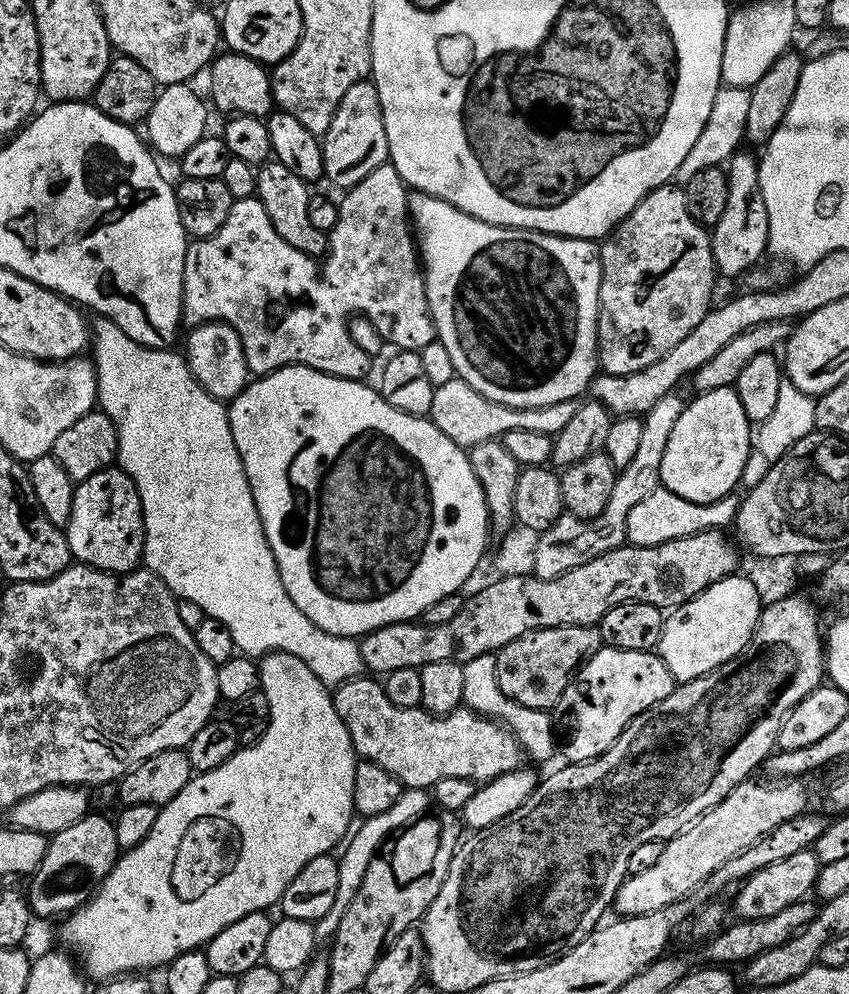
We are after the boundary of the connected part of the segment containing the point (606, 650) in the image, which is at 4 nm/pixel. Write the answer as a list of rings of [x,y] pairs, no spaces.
[[[601,646],[576,673],[558,698],[554,712],[560,715],[558,724],[572,732],[559,745],[558,752],[568,762],[593,760],[601,756],[622,734],[622,730],[638,714],[662,702],[672,692],[674,681],[670,670],[655,651],[635,652]]]

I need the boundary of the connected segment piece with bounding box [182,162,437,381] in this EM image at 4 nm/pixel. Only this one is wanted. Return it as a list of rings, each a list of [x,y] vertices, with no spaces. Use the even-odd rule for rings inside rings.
[[[390,162],[382,163],[374,170],[370,170],[370,174],[366,174],[366,178],[362,178],[362,182],[358,182],[353,188],[347,189],[343,193],[344,200],[339,201],[338,222],[332,227],[329,235],[328,250],[323,257],[322,263],[324,265],[321,268],[316,265],[319,263],[313,257],[302,254],[302,250],[294,250],[294,246],[290,246],[290,242],[286,242],[286,238],[282,238],[282,234],[278,234],[278,230],[274,230],[274,226],[270,222],[270,214],[266,214],[262,202],[256,199],[255,196],[233,200],[230,206],[230,218],[226,218],[226,222],[222,222],[222,227],[218,231],[209,236],[193,239],[187,245],[184,253],[184,269],[182,270],[182,282],[184,283],[183,323],[189,329],[196,328],[199,324],[205,324],[211,320],[221,320],[230,326],[234,326],[234,330],[238,330],[238,334],[242,338],[242,350],[246,354],[248,370],[253,377],[265,376],[274,370],[285,368],[291,364],[304,364],[307,368],[313,368],[334,377],[342,377],[344,380],[363,381],[367,379],[366,376],[370,370],[372,360],[353,342],[353,338],[348,332],[349,319],[353,314],[362,314],[368,319],[377,328],[382,340],[389,345],[390,343],[393,344],[391,346],[393,349],[419,352],[422,346],[430,346],[430,342],[437,339],[436,327],[432,321],[430,306],[426,298],[422,264],[418,259],[418,245],[414,239],[414,229],[408,214],[408,193],[409,189],[406,187],[404,180],[398,175],[396,167]]]

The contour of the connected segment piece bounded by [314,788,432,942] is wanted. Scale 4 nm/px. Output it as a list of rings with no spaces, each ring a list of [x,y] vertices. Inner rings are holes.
[[[403,789],[398,801],[394,802],[394,806],[386,810],[383,814],[367,817],[361,823],[363,824],[361,828],[358,829],[359,827],[357,827],[355,831],[347,837],[346,843],[343,845],[343,848],[345,847],[344,853],[339,853],[338,856],[338,895],[334,898],[334,906],[322,919],[315,921],[314,924],[315,939],[317,941],[331,941],[332,935],[335,934],[338,930],[338,926],[342,922],[342,914],[346,910],[346,906],[350,906],[354,894],[358,894],[358,886],[362,886],[362,878],[366,878],[366,866],[370,866],[370,862],[381,851],[385,841],[387,841],[393,833],[403,828],[405,824],[409,824],[418,816],[423,815],[429,809],[431,802],[431,793],[427,789]]]

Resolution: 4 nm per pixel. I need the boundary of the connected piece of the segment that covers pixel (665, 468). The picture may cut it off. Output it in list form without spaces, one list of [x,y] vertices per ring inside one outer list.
[[[735,387],[701,392],[693,397],[692,401],[689,399],[685,403],[682,414],[678,414],[674,430],[670,430],[666,451],[662,453],[660,483],[683,500],[695,504],[714,504],[737,491],[743,478],[748,452],[754,447],[754,425],[746,418],[746,410],[742,410],[742,398],[738,398]]]

